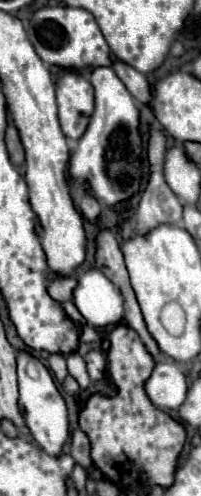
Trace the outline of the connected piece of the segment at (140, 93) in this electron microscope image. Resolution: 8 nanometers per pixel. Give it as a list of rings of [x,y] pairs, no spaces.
[[[114,61],[112,63],[112,69],[116,71],[116,75],[122,79],[122,83],[126,85],[126,89],[140,101],[140,103],[150,103],[152,101],[152,91],[150,91],[150,85],[146,81],[146,77],[136,71],[134,67],[126,65],[124,61]]]

